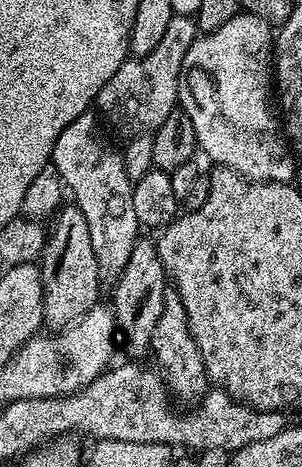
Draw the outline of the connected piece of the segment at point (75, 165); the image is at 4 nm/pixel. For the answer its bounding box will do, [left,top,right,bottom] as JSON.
[51,110,139,281]

